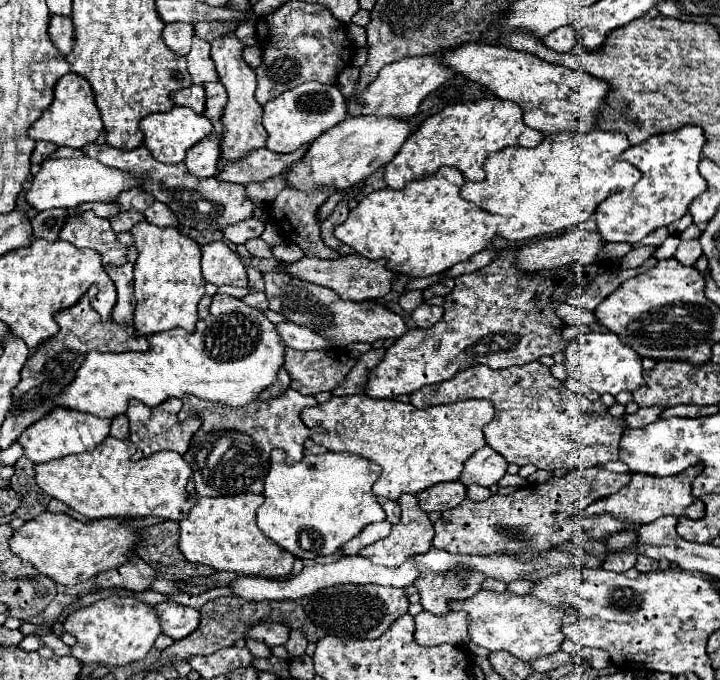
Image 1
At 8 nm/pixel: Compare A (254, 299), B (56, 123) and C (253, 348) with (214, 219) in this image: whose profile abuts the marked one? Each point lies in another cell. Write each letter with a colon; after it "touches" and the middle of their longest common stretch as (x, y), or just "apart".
A: apart
B: touches (88, 145)
C: apart

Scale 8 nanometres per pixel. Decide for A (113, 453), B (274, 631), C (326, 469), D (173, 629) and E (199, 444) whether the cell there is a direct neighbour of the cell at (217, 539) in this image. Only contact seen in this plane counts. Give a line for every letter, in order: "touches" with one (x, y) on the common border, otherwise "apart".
A: touches (190, 509)
B: apart
C: touches (266, 536)
D: apart
E: touches (229, 495)

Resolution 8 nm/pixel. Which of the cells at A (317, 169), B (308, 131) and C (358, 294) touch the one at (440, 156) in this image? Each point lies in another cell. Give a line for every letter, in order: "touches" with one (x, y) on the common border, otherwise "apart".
A: touches (398, 149)
B: apart
C: apart

